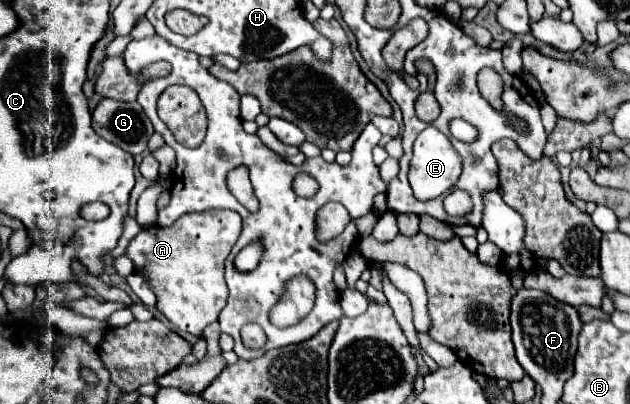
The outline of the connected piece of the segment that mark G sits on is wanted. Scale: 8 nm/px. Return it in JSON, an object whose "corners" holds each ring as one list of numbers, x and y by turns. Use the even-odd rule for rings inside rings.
{"corners":[[104,98,94,114,92,128,108,142,120,146,132,156,146,150,154,128,138,102,116,102]]}

